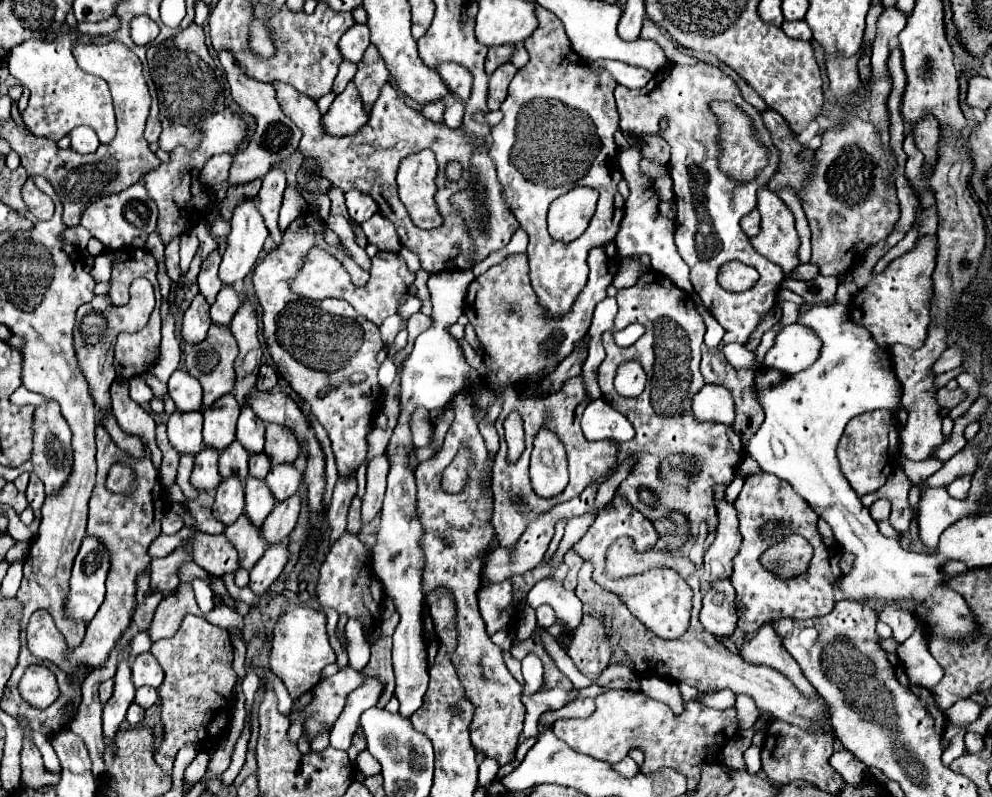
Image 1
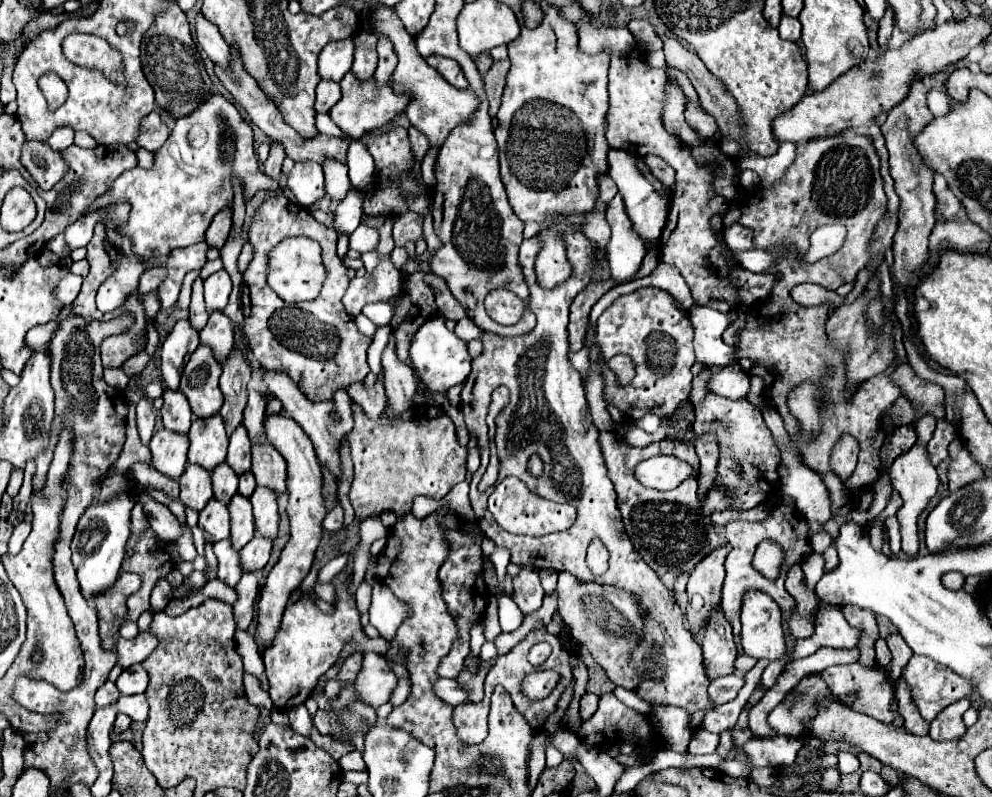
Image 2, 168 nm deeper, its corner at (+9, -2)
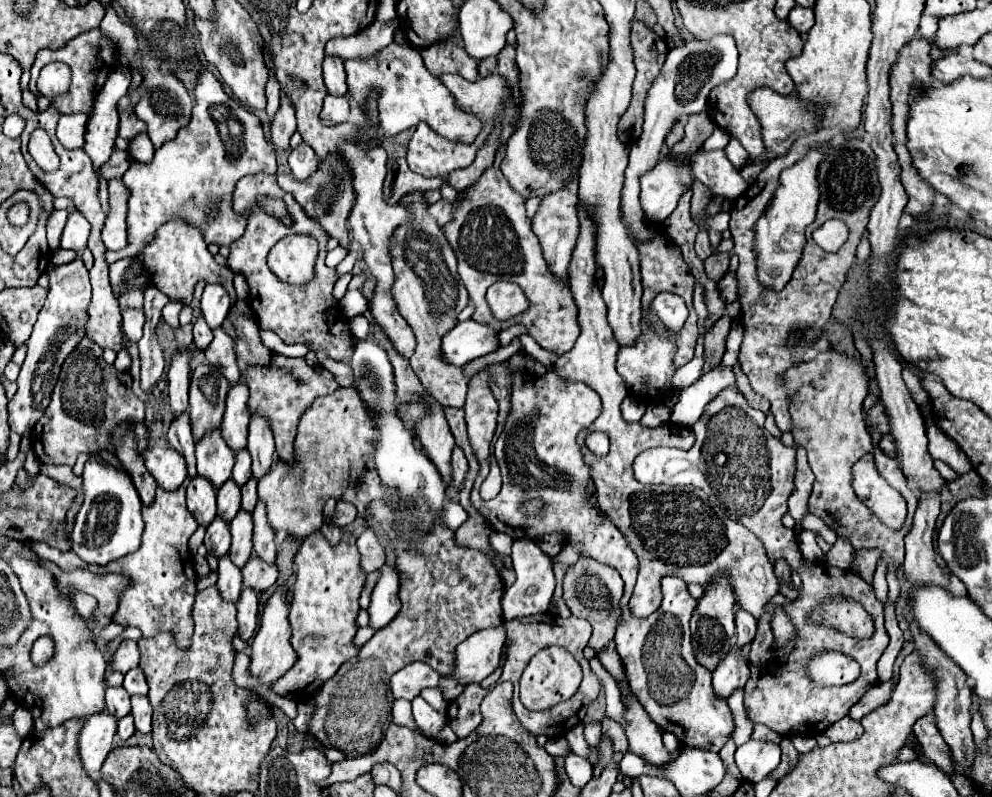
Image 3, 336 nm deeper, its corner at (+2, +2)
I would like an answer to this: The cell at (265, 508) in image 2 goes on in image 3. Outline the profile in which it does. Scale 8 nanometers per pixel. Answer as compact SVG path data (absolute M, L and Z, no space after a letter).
M257 501L253 509L253 551L267 563L275 563L275 533L269 529L269 521L265 517L265 503Z

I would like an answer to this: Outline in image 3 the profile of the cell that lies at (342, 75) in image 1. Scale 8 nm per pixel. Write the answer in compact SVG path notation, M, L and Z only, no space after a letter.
M327 95L321 111L321 119L325 125L337 125L347 121L349 117L349 101L347 97L337 97L337 95Z

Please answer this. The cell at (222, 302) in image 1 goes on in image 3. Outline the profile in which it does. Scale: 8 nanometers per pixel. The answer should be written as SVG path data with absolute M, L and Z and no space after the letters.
M217 327L213 331L213 341L209 343L209 349L205 349L205 357L209 363L217 365L221 373L227 377L231 385L239 381L239 369L237 369L237 353L235 353L235 339L223 331L223 327Z

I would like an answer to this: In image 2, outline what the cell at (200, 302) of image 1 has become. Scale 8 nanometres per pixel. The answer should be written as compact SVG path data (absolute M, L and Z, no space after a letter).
M178 321L160 349L160 377L166 389L178 389L182 369L188 363L190 355L196 351L196 347L198 333L190 329L188 321Z

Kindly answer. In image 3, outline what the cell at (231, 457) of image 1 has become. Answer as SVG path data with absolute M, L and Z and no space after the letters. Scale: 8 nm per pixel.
M225 481L221 489L217 489L217 515L223 517L227 523L237 515L241 509L241 489L235 481Z

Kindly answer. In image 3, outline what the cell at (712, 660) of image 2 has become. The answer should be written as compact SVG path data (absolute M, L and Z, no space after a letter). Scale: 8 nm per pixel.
M733 645L725 661L721 661L721 665L717 665L717 669L713 671L713 689L717 695L729 697L733 689L743 687L747 679L749 679L749 661L743 657L741 649Z

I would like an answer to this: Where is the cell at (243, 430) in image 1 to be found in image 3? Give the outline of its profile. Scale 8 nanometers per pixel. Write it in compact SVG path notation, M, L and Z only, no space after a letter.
M247 447L239 449L239 453L235 455L235 467L233 467L233 481L237 481L237 485L245 485L247 479L251 477L251 457Z

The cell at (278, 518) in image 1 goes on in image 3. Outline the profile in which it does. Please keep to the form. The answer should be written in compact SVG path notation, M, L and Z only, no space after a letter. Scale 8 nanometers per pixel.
M251 555L241 571L243 571L243 587L251 587L259 593L269 589L277 581L277 567L265 565L265 561L261 561L257 555Z

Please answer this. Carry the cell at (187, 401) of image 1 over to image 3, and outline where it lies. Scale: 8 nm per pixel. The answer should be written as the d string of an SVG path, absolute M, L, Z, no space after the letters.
M181 413L181 417L177 417L177 421L171 421L167 439L169 439L169 445L187 459L189 477L197 475L197 471L195 471L195 441L193 441L187 413Z

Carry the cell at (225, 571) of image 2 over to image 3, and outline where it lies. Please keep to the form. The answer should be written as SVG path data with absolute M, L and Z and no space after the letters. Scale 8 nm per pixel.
M229 555L219 557L219 581L217 587L221 591L221 595L229 601L237 601L239 593L243 589L243 581L241 581L241 569L237 565L233 565L233 561L229 561Z

